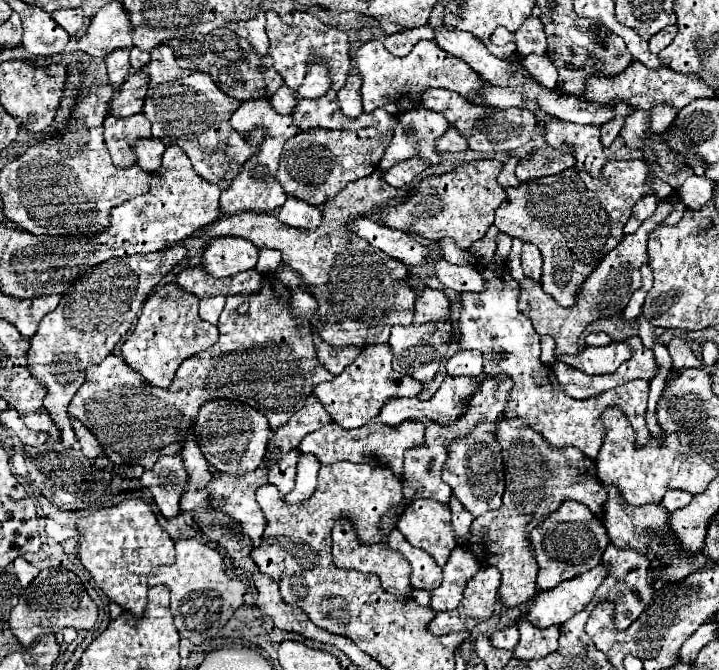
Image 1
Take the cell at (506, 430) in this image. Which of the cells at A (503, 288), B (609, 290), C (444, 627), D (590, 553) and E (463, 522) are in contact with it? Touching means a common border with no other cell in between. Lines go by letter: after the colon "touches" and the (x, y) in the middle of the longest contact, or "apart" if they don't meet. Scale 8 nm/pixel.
A: touches (547, 441)
B: apart
C: touches (499, 572)
D: touches (543, 521)
E: touches (468, 531)

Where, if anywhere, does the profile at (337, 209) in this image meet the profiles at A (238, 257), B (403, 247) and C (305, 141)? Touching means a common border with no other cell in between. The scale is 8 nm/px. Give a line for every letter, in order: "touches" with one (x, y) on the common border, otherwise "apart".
A: touches (235, 236)
B: touches (372, 244)
C: touches (348, 184)

